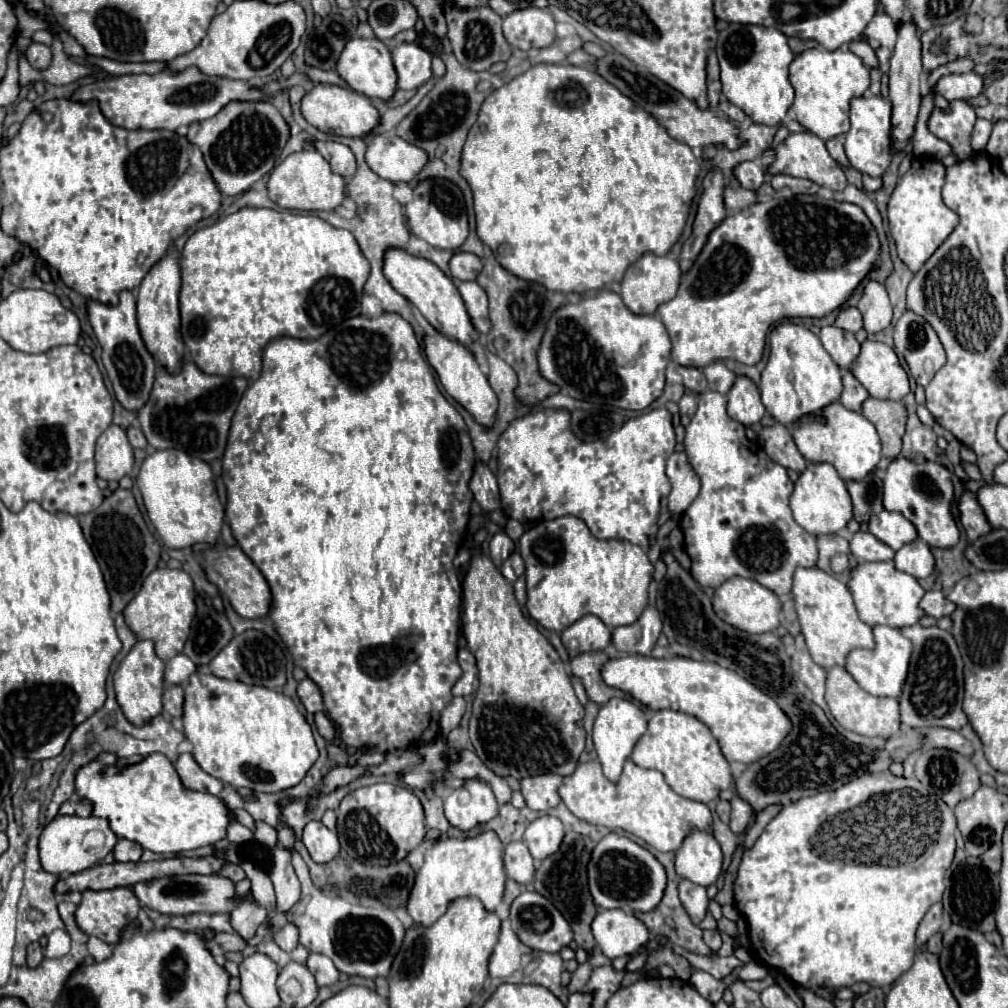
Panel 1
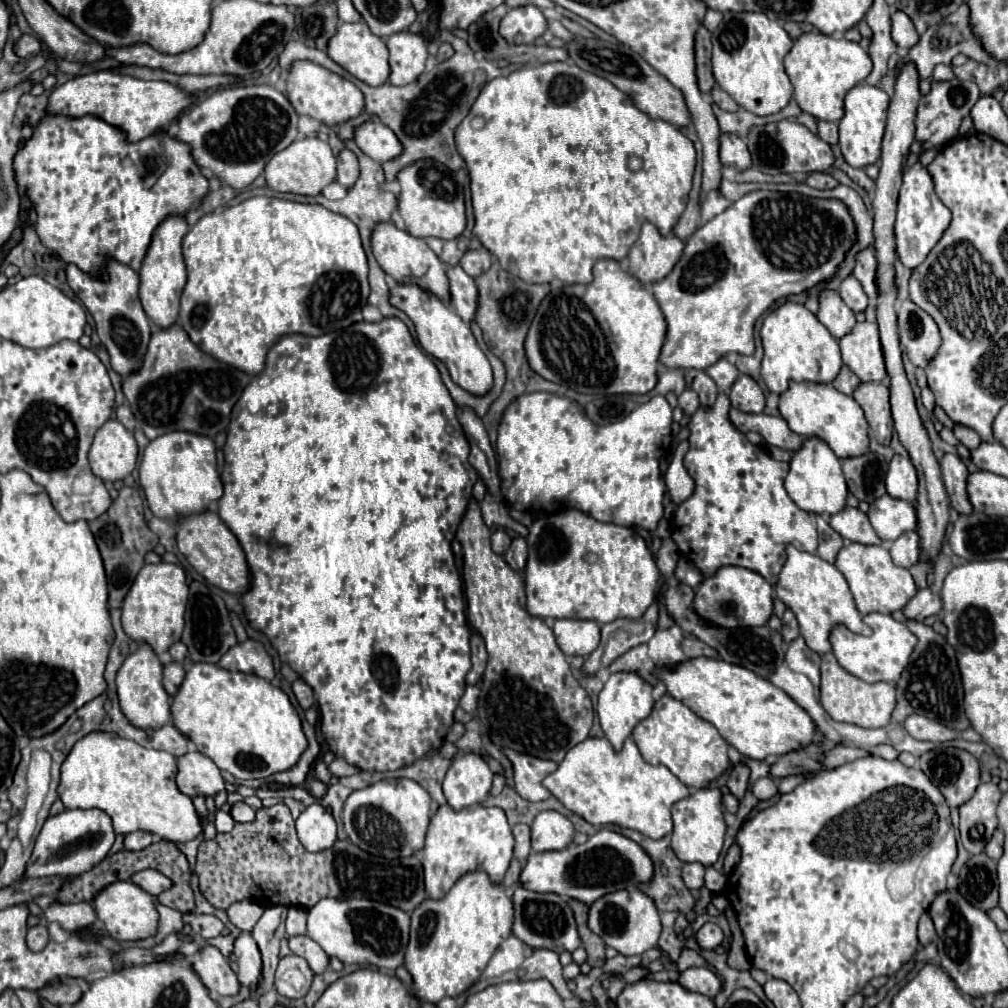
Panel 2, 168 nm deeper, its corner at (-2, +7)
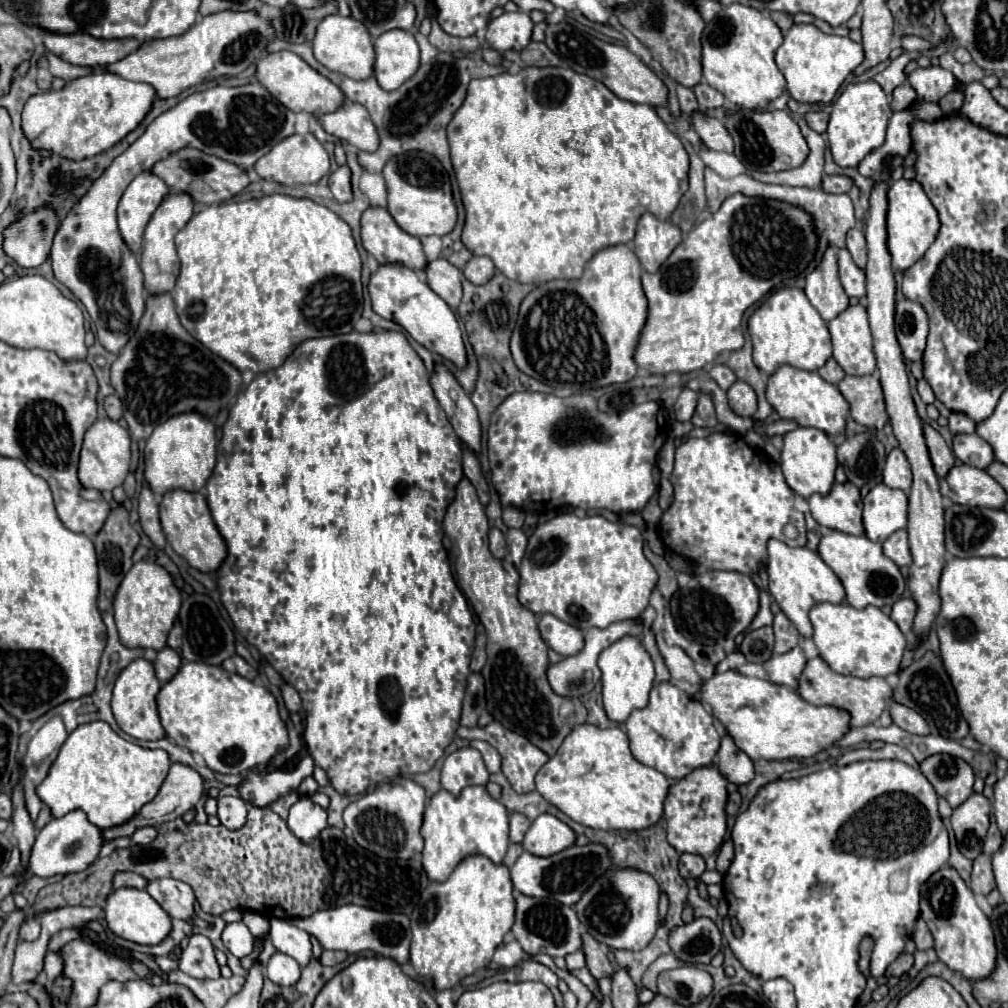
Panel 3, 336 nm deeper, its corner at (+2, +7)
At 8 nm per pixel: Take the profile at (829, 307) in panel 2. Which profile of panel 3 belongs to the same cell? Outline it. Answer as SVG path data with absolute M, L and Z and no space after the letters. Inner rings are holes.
M831 245L825 249L821 265L807 275L805 293L819 315L829 321L849 305L849 297L837 275L837 255Z

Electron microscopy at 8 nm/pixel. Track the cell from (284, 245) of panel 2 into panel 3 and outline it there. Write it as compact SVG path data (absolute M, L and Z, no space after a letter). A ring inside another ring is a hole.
M265 195L261 199L211 205L211 207L207 207L191 217L191 221L177 233L175 245L177 245L177 253L181 259L181 271L177 275L177 283L175 283L171 293L175 297L181 325L195 339L199 339L207 349L211 349L215 355L219 355L225 361L229 361L231 365L235 365L239 371L249 369L253 373L263 373L263 371L275 369L275 367L283 365L283 361L305 339L351 333L355 321L361 319L361 311L363 311L361 257L359 257L359 251L357 251L355 241L351 237L351 227L343 219L339 219L331 209L327 209L311 199L295 199L295 197L287 197L287 195Z

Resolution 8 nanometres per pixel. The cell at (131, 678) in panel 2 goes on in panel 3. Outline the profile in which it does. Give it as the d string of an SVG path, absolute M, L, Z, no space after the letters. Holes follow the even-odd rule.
M135 659L131 665L127 665L113 689L113 699L111 699L111 707L113 707L113 715L117 725L123 729L123 733L127 733L129 737L135 737L139 741L157 741L165 737L165 729L161 727L159 721L159 713L157 713L157 703L155 703L155 695L159 693L161 683L155 677L155 669L153 663L145 661L145 659Z

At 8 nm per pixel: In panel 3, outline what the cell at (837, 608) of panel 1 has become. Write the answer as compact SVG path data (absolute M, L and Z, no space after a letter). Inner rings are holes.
M771 539L767 543L767 575L769 575L769 593L781 607L781 611L791 619L797 631L803 637L811 637L811 621L809 609L817 603L843 603L845 589L831 567L811 549L807 547L789 547L779 539Z

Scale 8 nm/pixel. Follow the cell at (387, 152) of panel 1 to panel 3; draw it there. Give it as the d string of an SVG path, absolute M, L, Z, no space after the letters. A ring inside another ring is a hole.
M347 101L337 111L319 115L319 123L327 133L361 151L375 151L379 147L377 129L367 109L363 109L359 103Z

